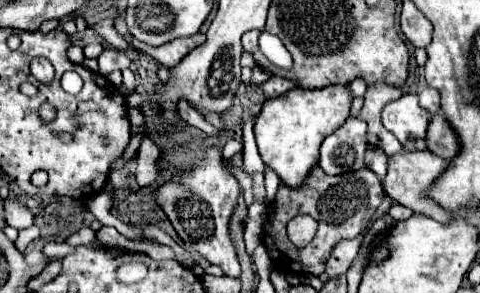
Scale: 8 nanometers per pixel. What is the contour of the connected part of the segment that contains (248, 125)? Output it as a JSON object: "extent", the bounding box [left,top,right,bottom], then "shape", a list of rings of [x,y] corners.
{"extent":[243,119,265,173],"shape":[[[253,119],[243,123],[243,141],[245,141],[245,153],[243,153],[243,171],[253,173],[253,171],[261,171],[265,169],[261,155],[257,151],[257,143],[255,143],[255,135],[253,135]]]}

